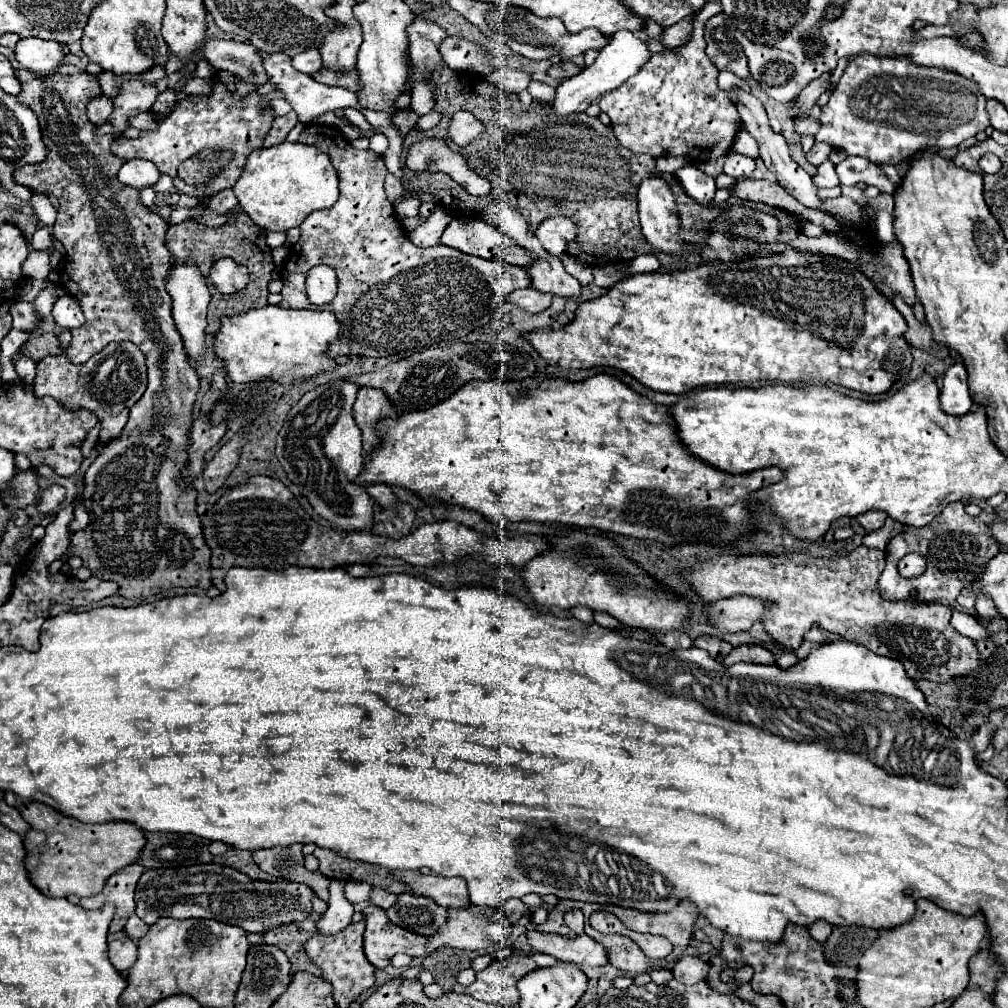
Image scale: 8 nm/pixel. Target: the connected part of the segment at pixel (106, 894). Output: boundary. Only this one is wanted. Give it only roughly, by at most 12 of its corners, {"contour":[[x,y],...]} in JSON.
{"contour":[[130,864],[112,874],[98,896],[82,898],[88,910],[114,904],[110,932],[124,930],[136,912],[134,890],[144,868]]}

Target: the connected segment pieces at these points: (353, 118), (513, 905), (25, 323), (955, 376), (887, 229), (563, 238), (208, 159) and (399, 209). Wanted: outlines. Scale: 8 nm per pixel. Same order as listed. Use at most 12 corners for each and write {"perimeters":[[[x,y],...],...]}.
{"perimeters":[[[354,108],[344,111],[346,118],[372,137],[372,126],[363,114]],[[518,898],[508,899],[501,907],[512,924],[525,911]],[[18,300],[12,310],[12,326],[34,332],[38,316],[32,302]],[[962,362],[946,370],[940,402],[946,414],[970,412],[968,372]],[[876,210],[876,240],[882,246],[894,244],[892,214]],[[566,216],[546,218],[536,236],[552,256],[566,252],[578,226]],[[202,150],[184,160],[178,176],[202,184],[232,159],[232,152]],[[406,198],[398,202],[396,216],[412,218],[418,214],[422,200]]]}

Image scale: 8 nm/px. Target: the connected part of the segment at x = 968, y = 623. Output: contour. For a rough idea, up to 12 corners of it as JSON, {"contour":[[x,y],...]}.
{"contour":[[954,610],[952,626],[972,640],[988,630],[970,614]]}

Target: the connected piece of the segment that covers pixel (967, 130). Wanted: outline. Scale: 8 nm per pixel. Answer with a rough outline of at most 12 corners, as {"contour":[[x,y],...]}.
{"contour":[[850,58],[816,142],[900,164],[990,122],[978,86]]}

